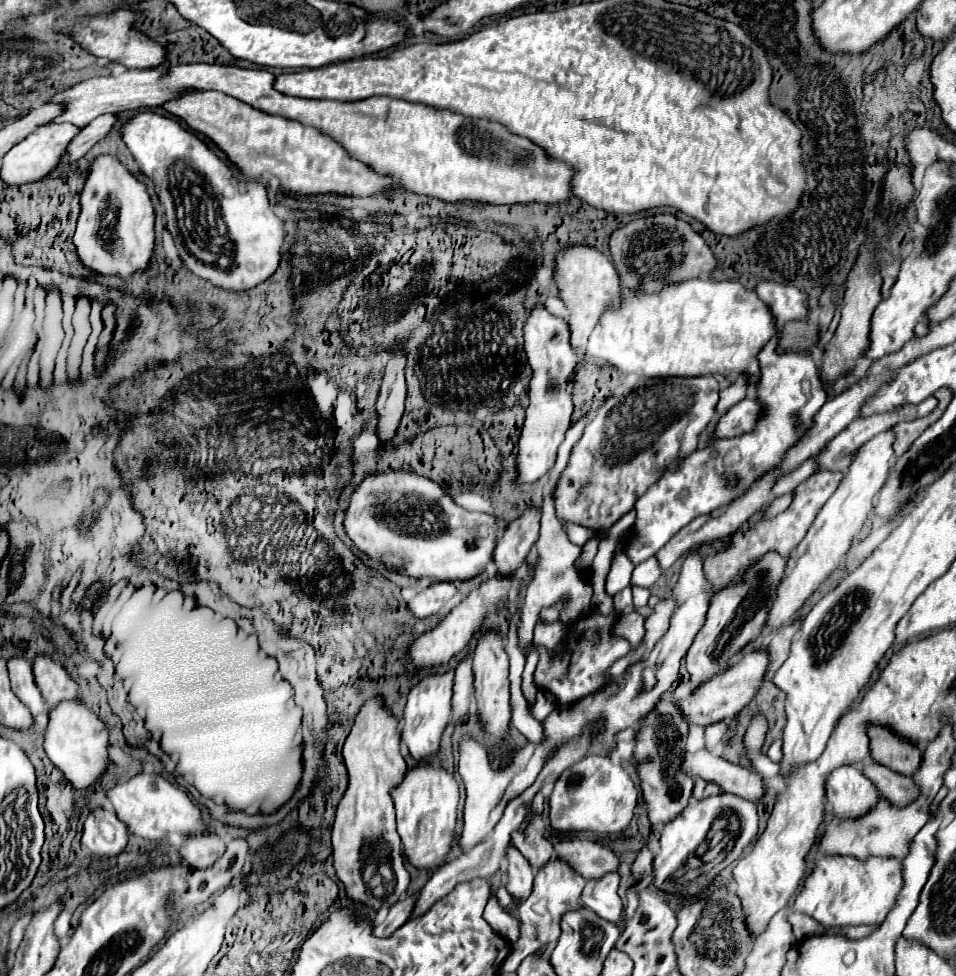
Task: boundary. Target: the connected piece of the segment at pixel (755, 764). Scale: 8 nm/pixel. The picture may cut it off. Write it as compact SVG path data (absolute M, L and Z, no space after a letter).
M755 714L745 730L745 736L743 736L743 748L745 748L745 756L747 760L751 762L751 768L757 770L757 774L761 774L763 778L769 778L769 776L777 776L779 772L779 764L771 762L765 752L763 752L763 746L765 746L765 738L767 738L767 732L769 732L769 722L763 714Z

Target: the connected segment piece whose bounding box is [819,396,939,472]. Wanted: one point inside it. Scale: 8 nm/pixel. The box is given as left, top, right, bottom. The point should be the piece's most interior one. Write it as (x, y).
(837, 456)

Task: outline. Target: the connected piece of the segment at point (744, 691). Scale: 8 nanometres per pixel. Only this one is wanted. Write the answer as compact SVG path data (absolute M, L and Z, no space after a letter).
M765 648L747 652L739 660L739 664L735 664L729 670L725 670L725 674L719 674L717 678L711 678L709 682L703 682L687 698L677 700L679 710L685 714L685 722L697 724L697 726L709 726L713 722L721 722L725 718L731 718L733 714L743 710L749 704L749 700L755 696L757 688L761 686L761 676L763 676L765 668L767 668Z

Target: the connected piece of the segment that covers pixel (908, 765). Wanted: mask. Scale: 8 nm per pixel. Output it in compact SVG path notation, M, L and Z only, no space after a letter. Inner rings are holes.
M869 724L867 736L871 742L871 760L883 764L899 774L913 776L921 764L921 750L915 742L903 740L899 734L889 732L887 726Z

